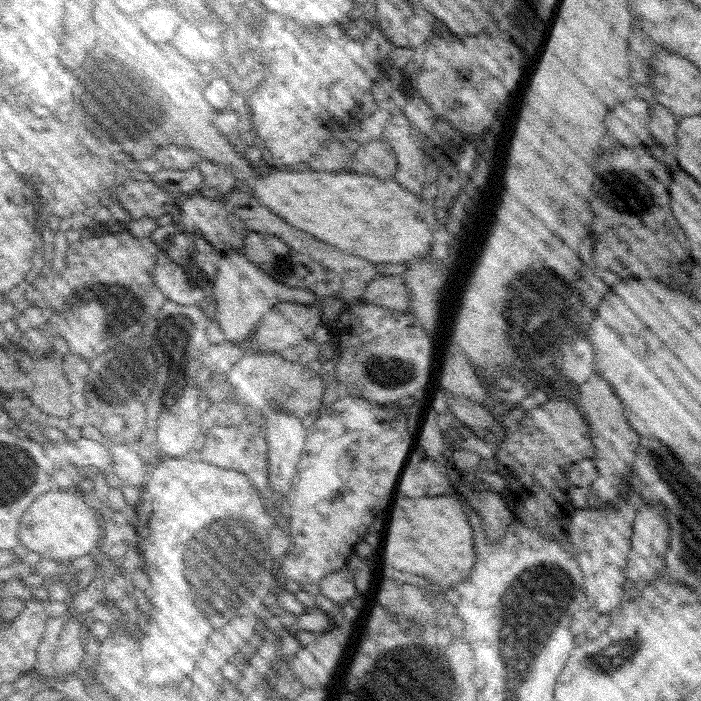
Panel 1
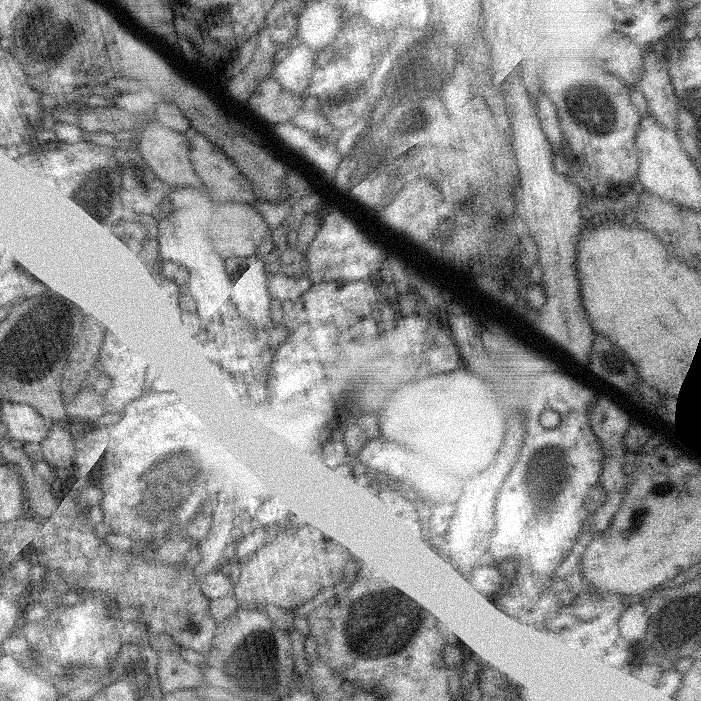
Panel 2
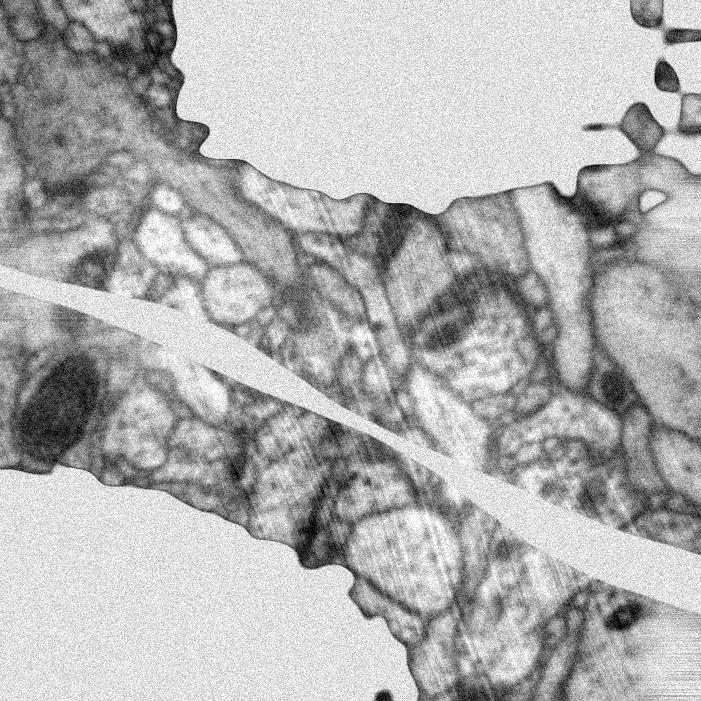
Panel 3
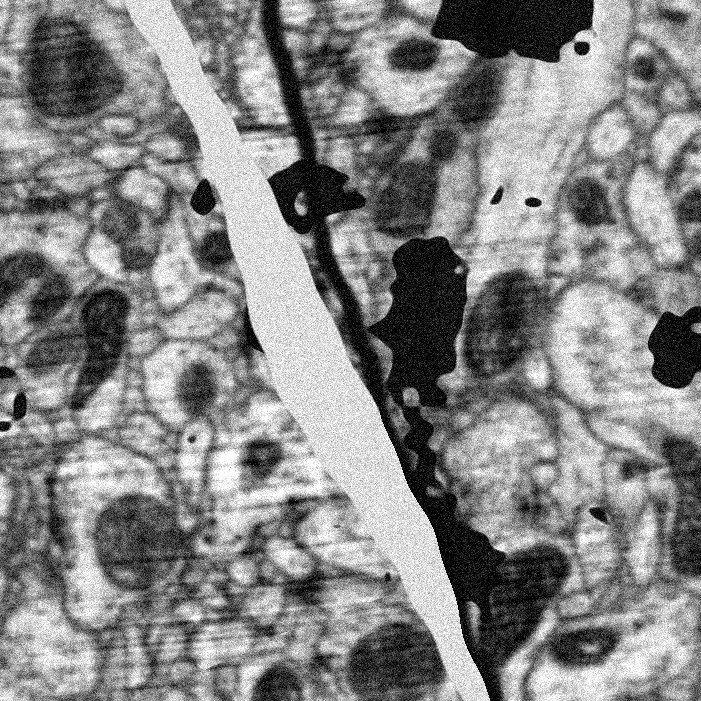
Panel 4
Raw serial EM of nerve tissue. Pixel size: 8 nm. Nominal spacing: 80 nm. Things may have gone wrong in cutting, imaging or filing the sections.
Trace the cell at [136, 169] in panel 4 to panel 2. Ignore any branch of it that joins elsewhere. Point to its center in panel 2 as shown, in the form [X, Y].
[166, 152]

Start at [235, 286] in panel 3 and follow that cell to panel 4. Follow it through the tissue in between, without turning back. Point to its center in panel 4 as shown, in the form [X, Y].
[208, 313]

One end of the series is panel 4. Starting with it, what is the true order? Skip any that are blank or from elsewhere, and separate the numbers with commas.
4, 1, 2, 3

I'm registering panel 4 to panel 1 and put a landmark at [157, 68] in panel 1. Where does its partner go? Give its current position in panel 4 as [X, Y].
[113, 41]

